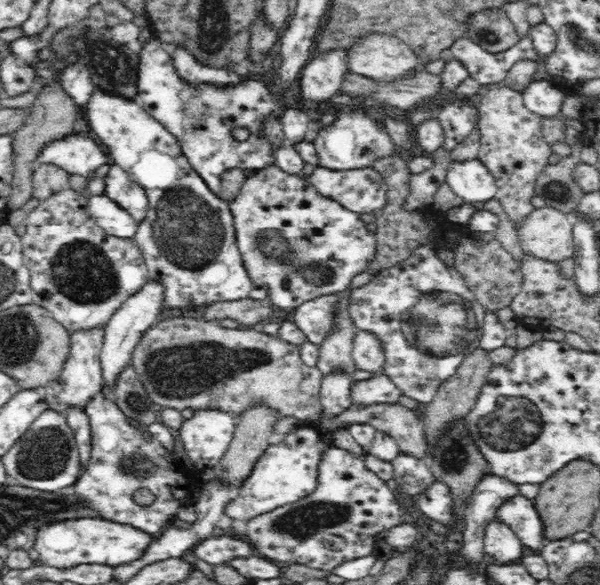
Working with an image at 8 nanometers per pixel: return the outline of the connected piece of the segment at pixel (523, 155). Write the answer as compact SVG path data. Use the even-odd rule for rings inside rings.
M497 86L487 89L485 94L479 94L479 152L477 160L481 161L495 177L497 192L495 199L501 203L508 218L513 223L524 220L533 205L529 203L535 195L535 180L548 165L552 153L541 132L541 118L527 109L520 92L509 86Z

